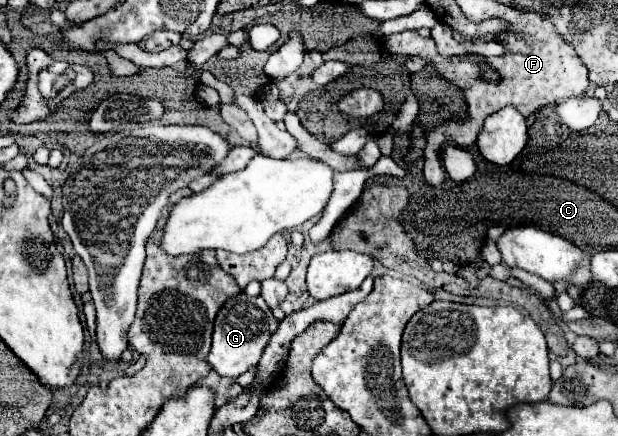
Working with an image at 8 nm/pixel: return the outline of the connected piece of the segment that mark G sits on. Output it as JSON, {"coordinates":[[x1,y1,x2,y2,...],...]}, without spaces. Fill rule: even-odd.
{"coordinates":[[239,292,235,298,229,298,217,312,215,330,213,330,213,346,207,356,207,362,221,376,233,376,233,378,241,376,243,372,247,372,259,362,263,348,267,346,271,338,271,330,275,330,277,326,279,326,279,320,271,314,271,308,265,304,261,296,251,298]]}

